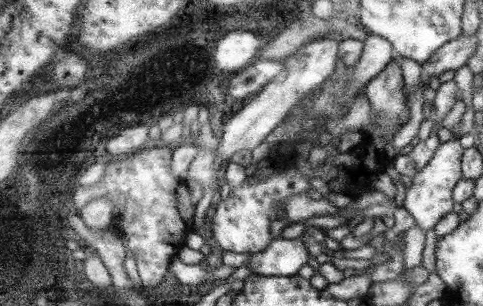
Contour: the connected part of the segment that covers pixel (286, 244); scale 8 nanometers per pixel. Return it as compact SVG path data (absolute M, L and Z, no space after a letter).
M279 236L262 251L251 255L245 266L250 266L251 274L285 277L297 274L309 256L301 237L284 240Z

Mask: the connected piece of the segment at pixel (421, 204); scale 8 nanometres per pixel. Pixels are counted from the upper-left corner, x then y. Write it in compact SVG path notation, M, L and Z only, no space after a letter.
M455 139L438 143L434 155L428 163L412 178L411 185L405 189L403 208L414 218L415 226L423 233L431 230L448 212L452 211L452 188L462 179L460 158L464 149Z

